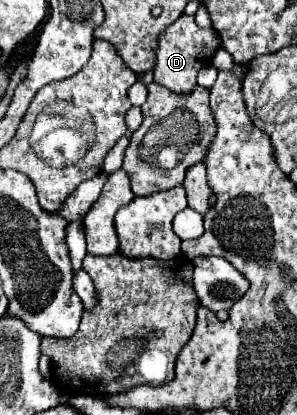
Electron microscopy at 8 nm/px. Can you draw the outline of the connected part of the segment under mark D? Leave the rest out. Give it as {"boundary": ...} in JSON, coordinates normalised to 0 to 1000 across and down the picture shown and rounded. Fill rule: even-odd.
{"boundary":[[[606,39],[586,58],[572,58],[552,82],[532,96],[525,120],[525,159],[519,159],[519,198],[572,212],[599,227],[633,227],[660,207],[660,178],[667,164],[700,159],[714,145],[714,130],[734,120],[741,92],[721,72],[667,67],[653,53],[653,39]]]}

